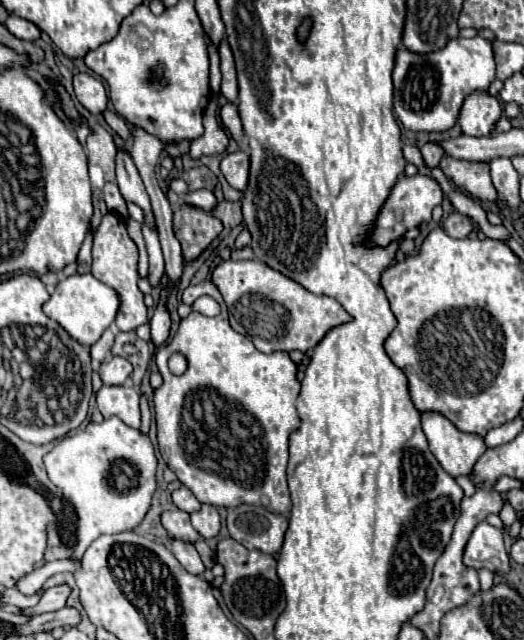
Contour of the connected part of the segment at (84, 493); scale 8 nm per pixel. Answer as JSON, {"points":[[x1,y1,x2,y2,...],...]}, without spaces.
{"points":[[116,416,100,424,90,422,82,432,62,438,54,450,44,456,44,466,50,480,62,490,78,514,74,558,82,558,92,540,102,534,134,530,150,510,156,492,158,460,150,436,128,428]]}

